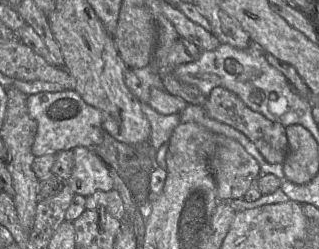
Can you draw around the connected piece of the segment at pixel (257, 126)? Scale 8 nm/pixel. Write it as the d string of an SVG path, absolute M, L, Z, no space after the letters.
M215 87L208 95L203 108L206 114L221 123L242 132L258 149L270 164L282 164L288 153L286 127L278 122L268 120L262 114L248 108L233 92L223 87Z

